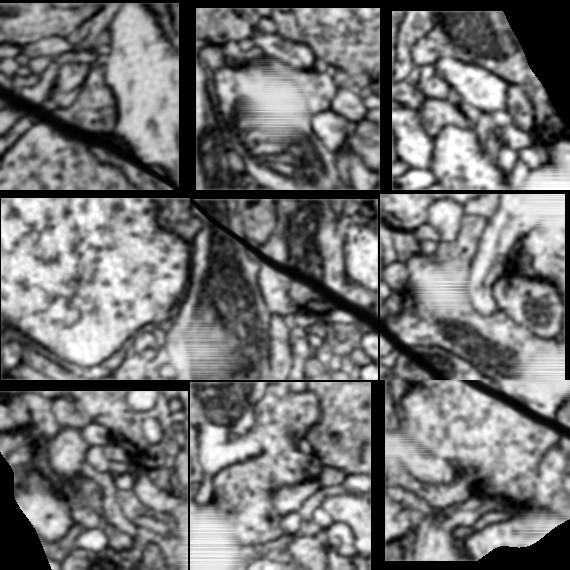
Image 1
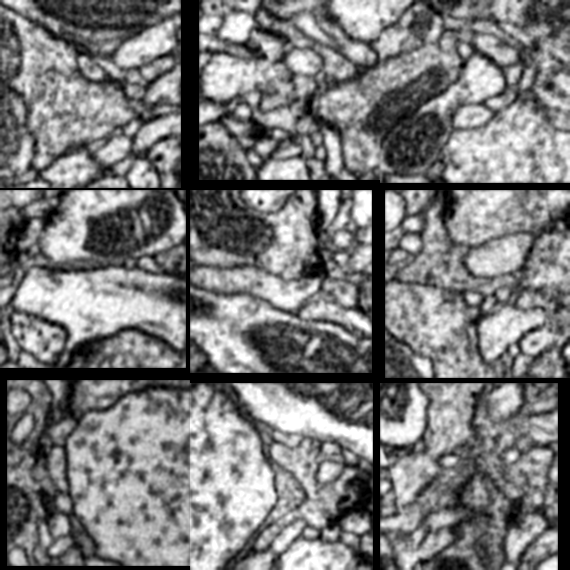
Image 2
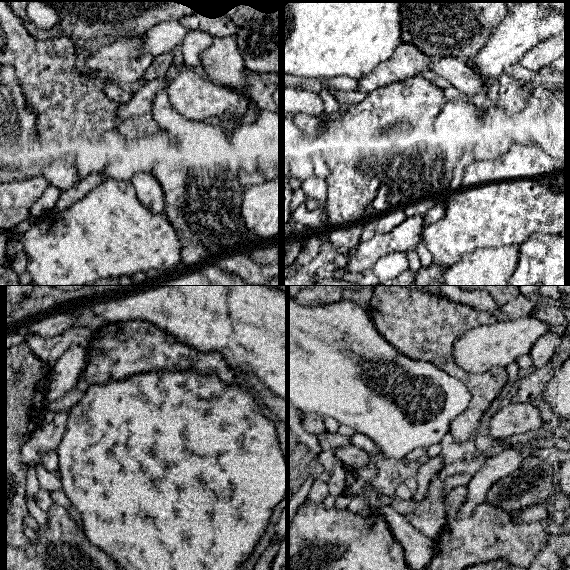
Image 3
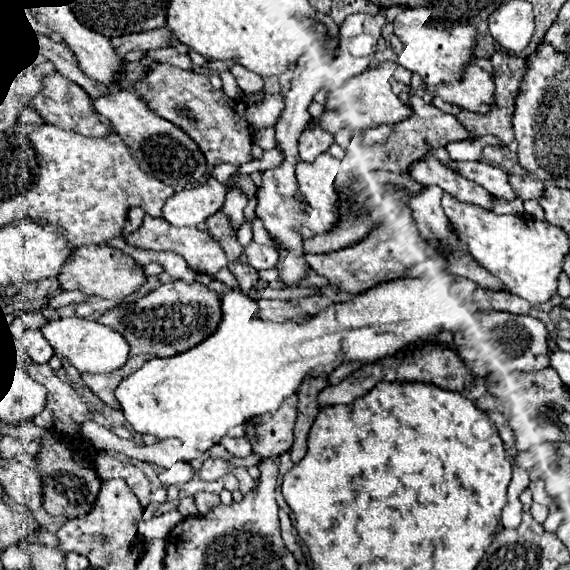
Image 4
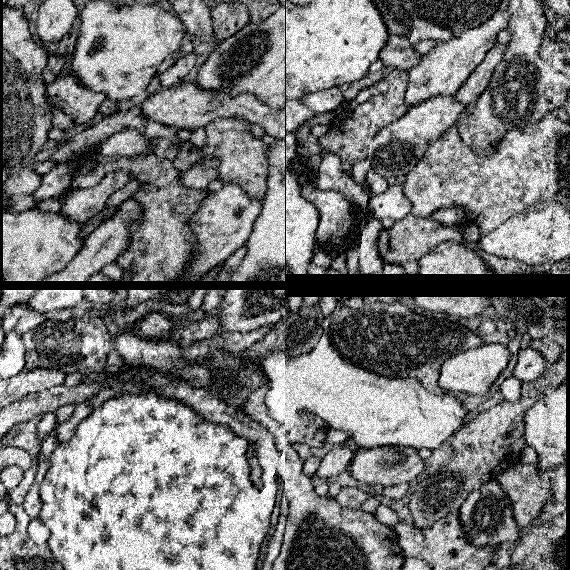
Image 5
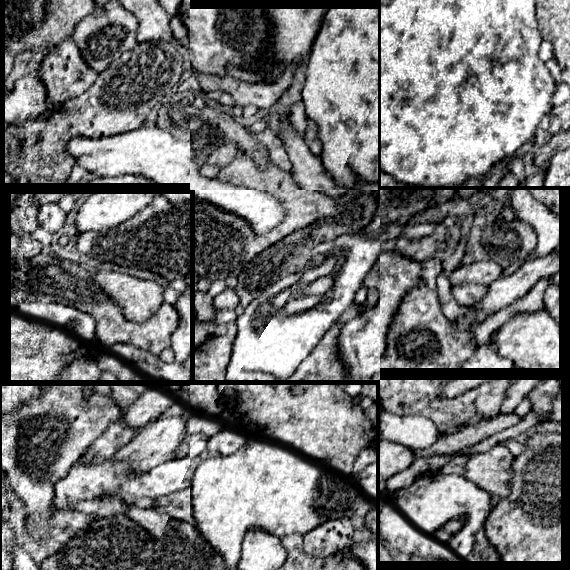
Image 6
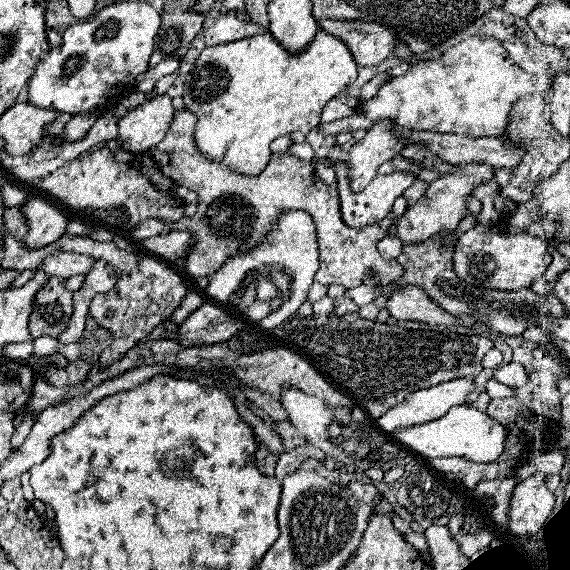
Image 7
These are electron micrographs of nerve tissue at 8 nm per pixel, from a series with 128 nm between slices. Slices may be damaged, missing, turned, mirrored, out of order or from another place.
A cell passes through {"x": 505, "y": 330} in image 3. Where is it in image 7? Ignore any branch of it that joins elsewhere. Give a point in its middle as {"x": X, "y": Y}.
{"x": 425, "y": 406}

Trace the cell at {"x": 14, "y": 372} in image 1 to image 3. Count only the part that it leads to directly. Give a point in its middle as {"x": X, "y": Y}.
{"x": 318, "y": 493}

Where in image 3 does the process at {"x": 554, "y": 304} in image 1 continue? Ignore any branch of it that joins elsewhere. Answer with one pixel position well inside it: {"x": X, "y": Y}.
{"x": 407, "y": 62}

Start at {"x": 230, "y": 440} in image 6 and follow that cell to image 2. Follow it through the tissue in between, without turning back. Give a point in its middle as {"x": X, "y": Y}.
{"x": 306, "y": 62}

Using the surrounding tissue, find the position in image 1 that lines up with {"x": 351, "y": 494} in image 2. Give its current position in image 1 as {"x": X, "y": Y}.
{"x": 156, "y": 436}

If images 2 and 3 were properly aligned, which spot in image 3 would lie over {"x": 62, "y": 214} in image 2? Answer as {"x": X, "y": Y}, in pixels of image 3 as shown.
{"x": 64, "y": 224}

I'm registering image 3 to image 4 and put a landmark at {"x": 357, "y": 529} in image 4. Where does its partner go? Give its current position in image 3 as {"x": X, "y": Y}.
{"x": 214, "y": 521}

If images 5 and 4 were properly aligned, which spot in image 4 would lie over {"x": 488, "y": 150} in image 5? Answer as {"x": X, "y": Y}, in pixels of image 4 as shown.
{"x": 86, "y": 158}

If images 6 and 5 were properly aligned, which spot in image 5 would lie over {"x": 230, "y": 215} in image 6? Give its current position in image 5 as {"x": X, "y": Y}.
{"x": 340, "y": 372}

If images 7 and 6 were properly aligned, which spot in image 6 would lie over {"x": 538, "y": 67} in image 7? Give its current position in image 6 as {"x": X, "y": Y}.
{"x": 14, "y": 500}

